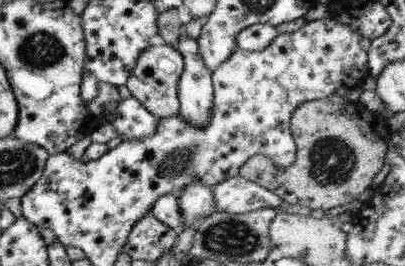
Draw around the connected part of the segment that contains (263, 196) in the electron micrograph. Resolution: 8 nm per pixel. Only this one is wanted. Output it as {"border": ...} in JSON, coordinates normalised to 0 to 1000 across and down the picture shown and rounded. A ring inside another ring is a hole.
{"border":[[[598,662],[563,669],[526,703],[533,793],[565,805],[600,805],[647,782],[684,786],[696,752],[637,699],[627,684],[605,677]]]}

